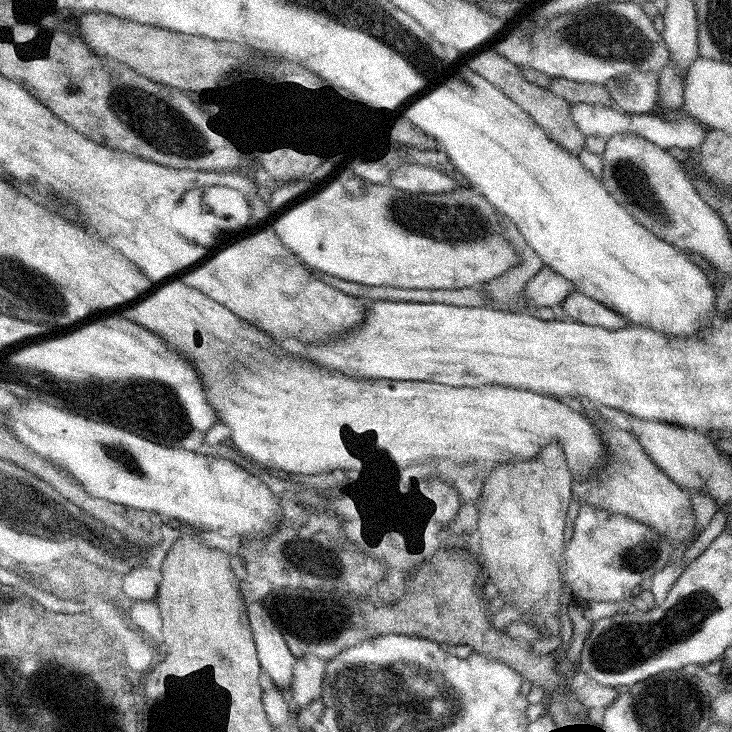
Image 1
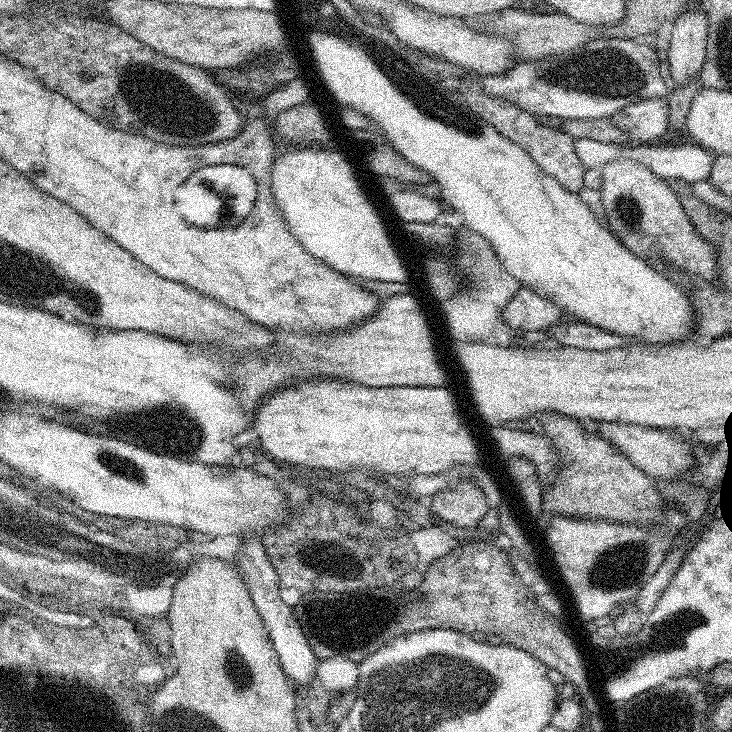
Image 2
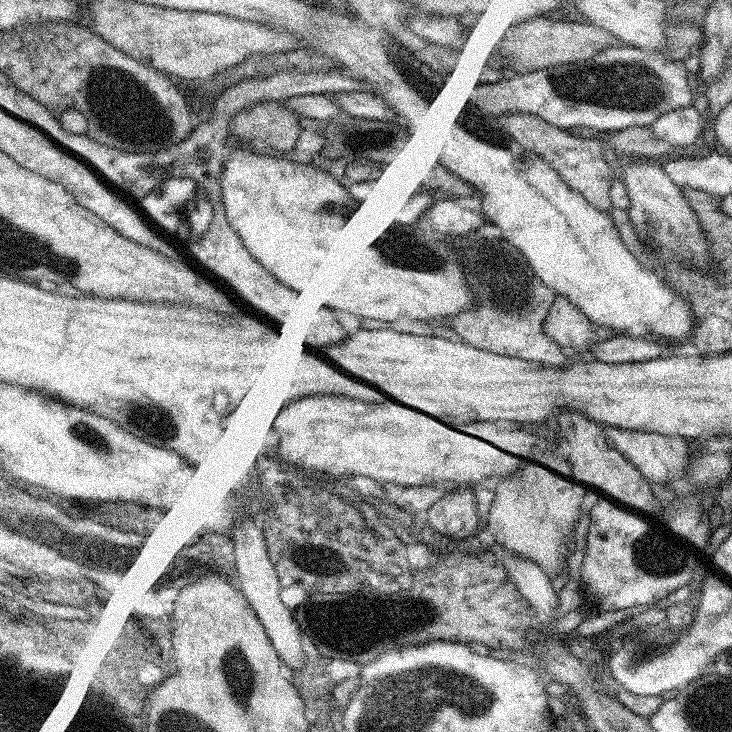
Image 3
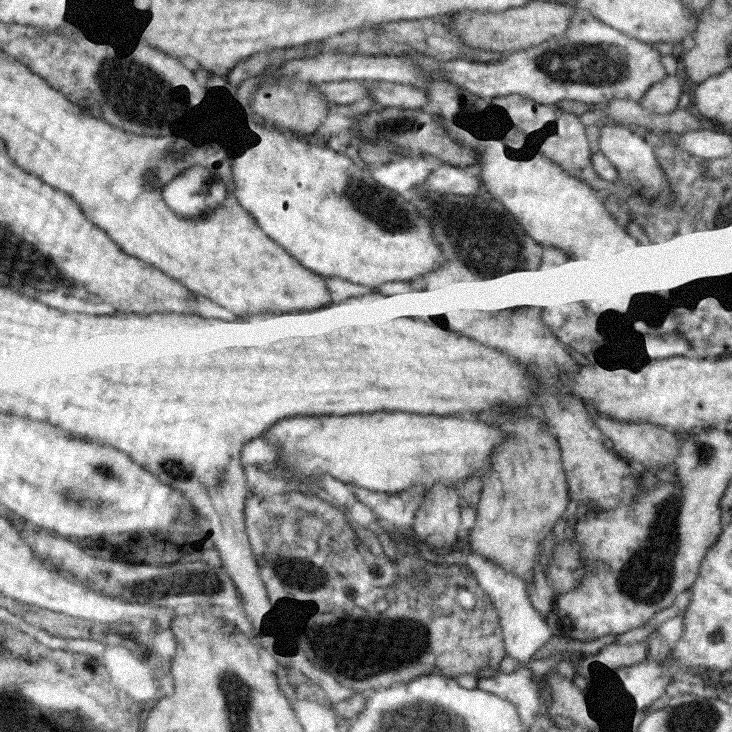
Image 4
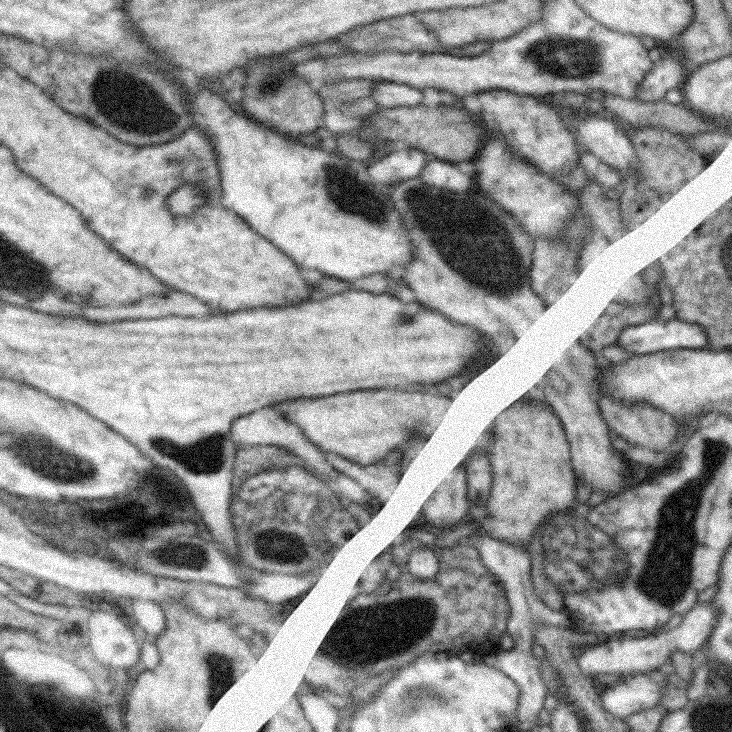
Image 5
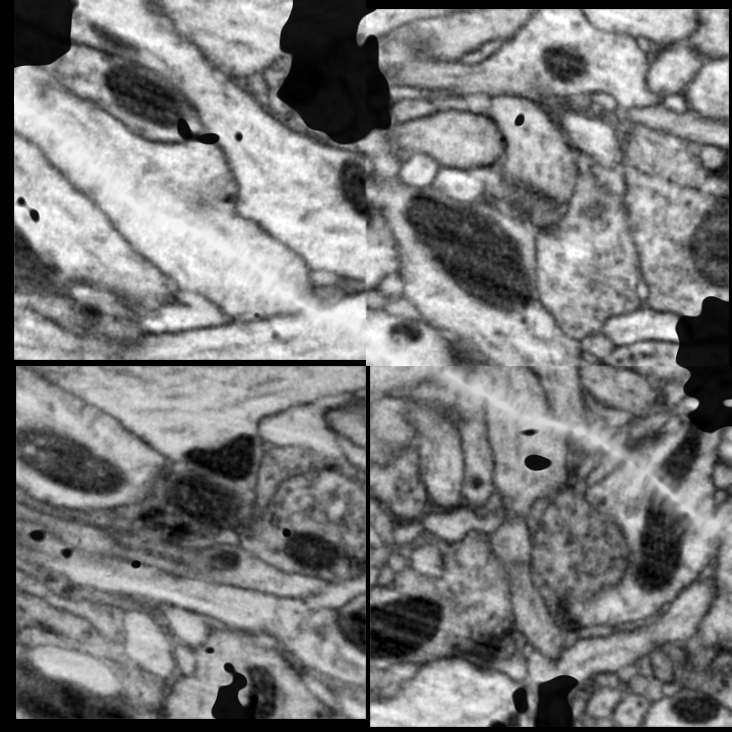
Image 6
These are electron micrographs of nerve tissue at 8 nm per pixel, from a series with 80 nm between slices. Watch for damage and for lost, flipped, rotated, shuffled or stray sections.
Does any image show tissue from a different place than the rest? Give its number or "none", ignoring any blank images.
none

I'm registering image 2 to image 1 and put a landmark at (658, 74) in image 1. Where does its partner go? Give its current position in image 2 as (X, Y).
(662, 107)

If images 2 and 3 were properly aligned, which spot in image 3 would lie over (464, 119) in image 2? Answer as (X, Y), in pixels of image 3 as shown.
(489, 127)

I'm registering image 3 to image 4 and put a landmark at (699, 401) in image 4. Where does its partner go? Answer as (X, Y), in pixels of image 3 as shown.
(698, 400)

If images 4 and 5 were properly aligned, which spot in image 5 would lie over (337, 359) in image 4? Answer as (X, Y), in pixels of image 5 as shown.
(325, 340)

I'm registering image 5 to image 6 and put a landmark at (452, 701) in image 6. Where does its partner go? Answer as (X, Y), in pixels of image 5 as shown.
(445, 697)

